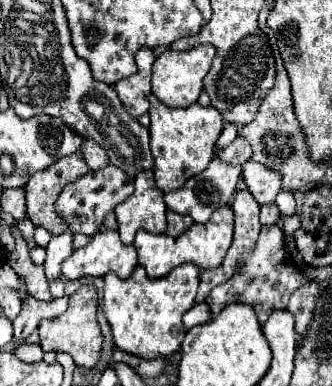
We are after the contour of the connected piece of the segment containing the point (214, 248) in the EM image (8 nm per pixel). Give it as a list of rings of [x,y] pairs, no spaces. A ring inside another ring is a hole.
[[[224,206],[212,214],[212,218],[206,224],[192,224],[184,234],[178,238],[172,238],[168,234],[150,234],[146,230],[136,232],[134,248],[138,250],[138,264],[146,270],[148,278],[162,278],[176,266],[184,262],[192,262],[202,270],[216,268],[224,260],[234,234],[234,212],[230,206]]]

